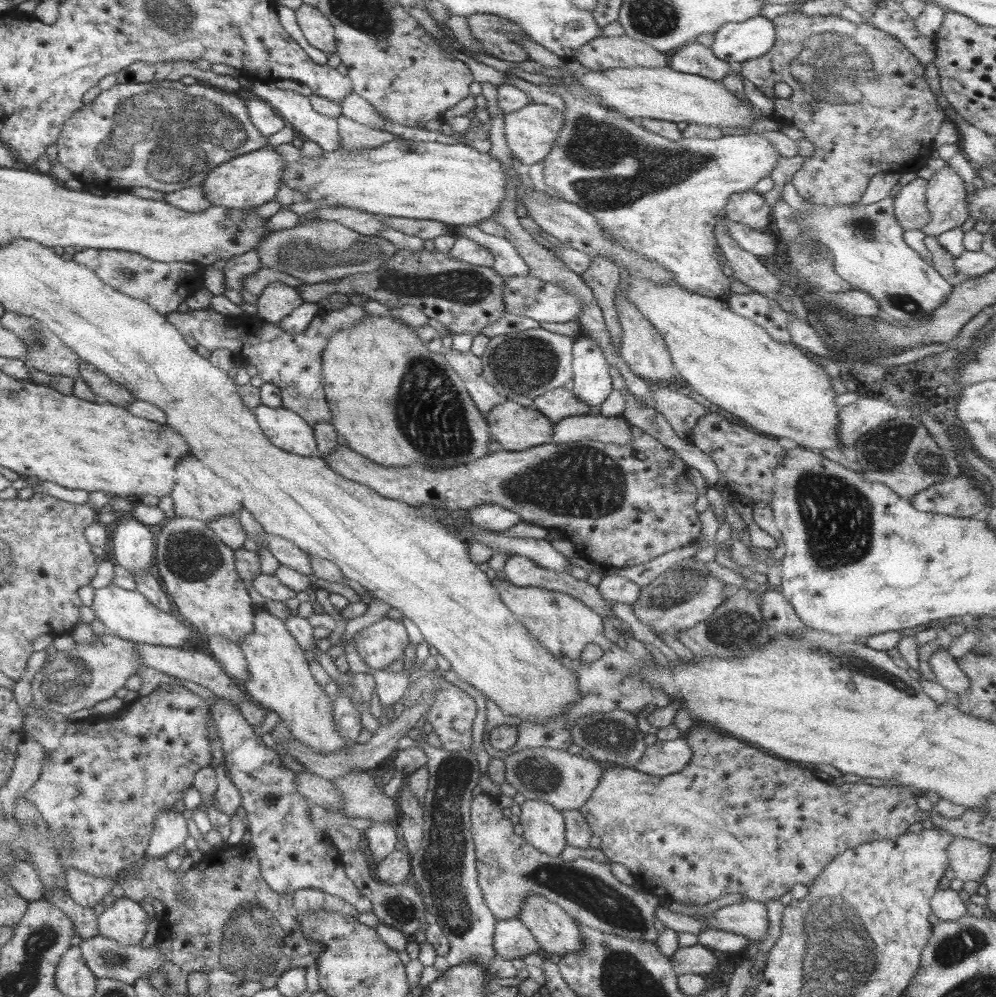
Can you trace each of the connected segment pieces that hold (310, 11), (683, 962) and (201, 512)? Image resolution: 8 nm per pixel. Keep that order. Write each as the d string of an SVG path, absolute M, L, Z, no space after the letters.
M306 3L295 11L298 27L310 46L330 57L337 53L334 28L322 14Z
M696 944L679 948L670 957L670 966L676 974L698 974L707 976L718 966L718 958L706 946Z
M191 453L178 461L178 465L174 466L174 472L176 472L174 489L170 497L174 501L174 512L177 517L189 517L205 522L224 515L237 515L242 511L242 494L238 488L230 486L230 483L214 474Z

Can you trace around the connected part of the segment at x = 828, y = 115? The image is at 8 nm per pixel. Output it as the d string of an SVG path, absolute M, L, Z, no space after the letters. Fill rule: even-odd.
M787 13L774 18L772 21L774 26L774 34L776 40L772 49L762 57L746 60L738 65L743 78L747 78L755 84L768 98L771 98L774 103L774 111L770 115L779 125L792 125L801 130L805 134L806 140L810 141L814 147L814 155L805 158L804 166L792 177L792 184L796 188L796 192L804 200L809 200L813 204L824 204L826 206L850 205L858 203L862 198L863 193L867 189L871 176L879 172L888 171L891 173L906 173L910 170L916 170L926 166L926 160L929 159L933 152L933 140L938 134L940 126L947 121L945 109L936 104L936 96L931 91L930 85L926 79L925 66L912 55L912 52L905 48L902 43L890 34L875 28L868 23L856 25L840 15L829 16L806 16L800 13ZM778 82L786 82L792 87L793 93L791 97L784 99L774 95L774 84Z

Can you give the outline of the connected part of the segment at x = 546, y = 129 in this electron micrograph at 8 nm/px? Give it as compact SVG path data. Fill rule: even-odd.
M534 102L520 110L505 114L504 138L506 138L511 153L523 163L523 168L536 164L536 162L542 162L552 150L556 135L562 131L562 114L563 110Z

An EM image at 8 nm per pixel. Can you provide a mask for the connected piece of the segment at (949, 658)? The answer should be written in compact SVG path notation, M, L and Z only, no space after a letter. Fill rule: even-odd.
M938 649L933 655L930 655L927 661L932 672L936 675L935 681L948 691L954 692L957 696L969 691L969 678L948 649Z

